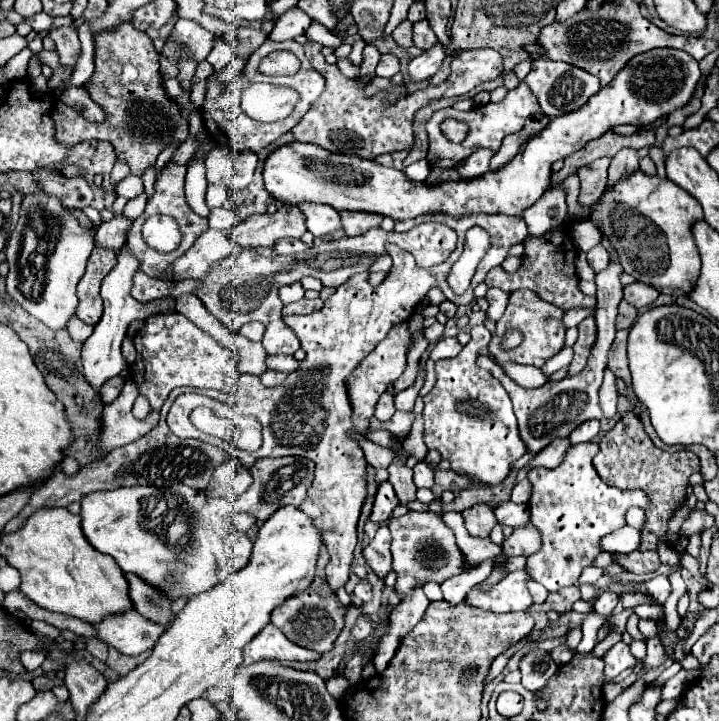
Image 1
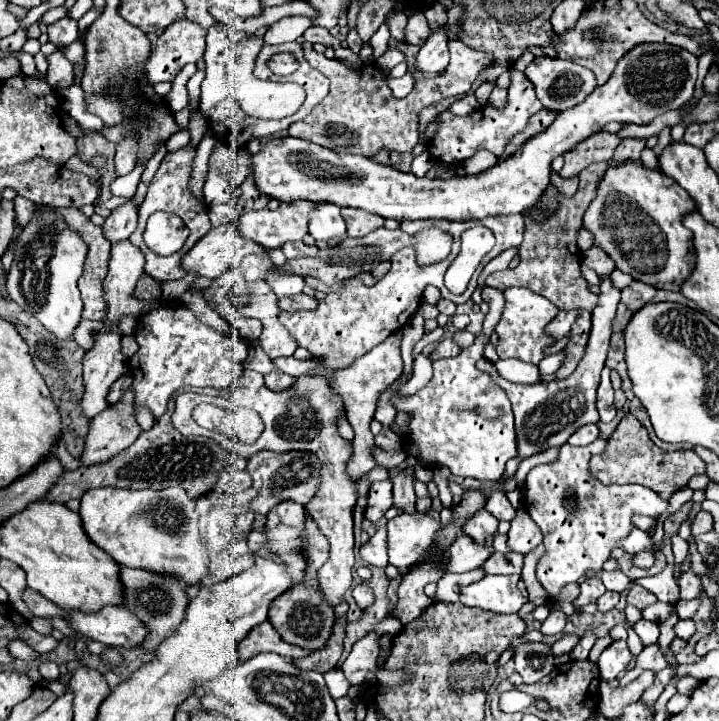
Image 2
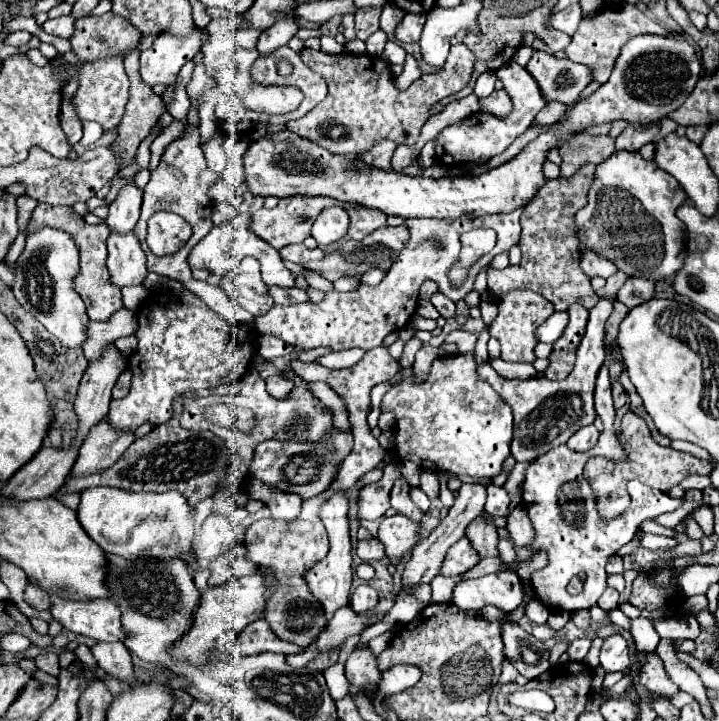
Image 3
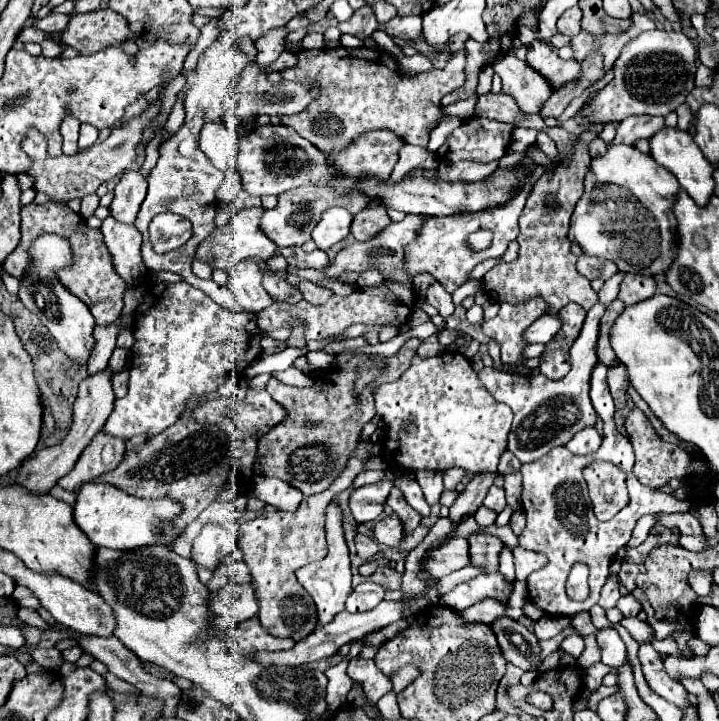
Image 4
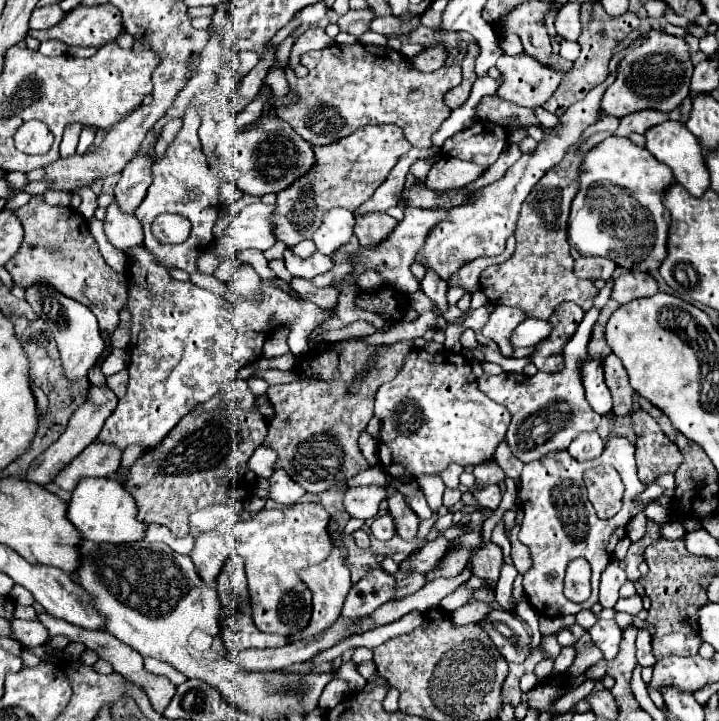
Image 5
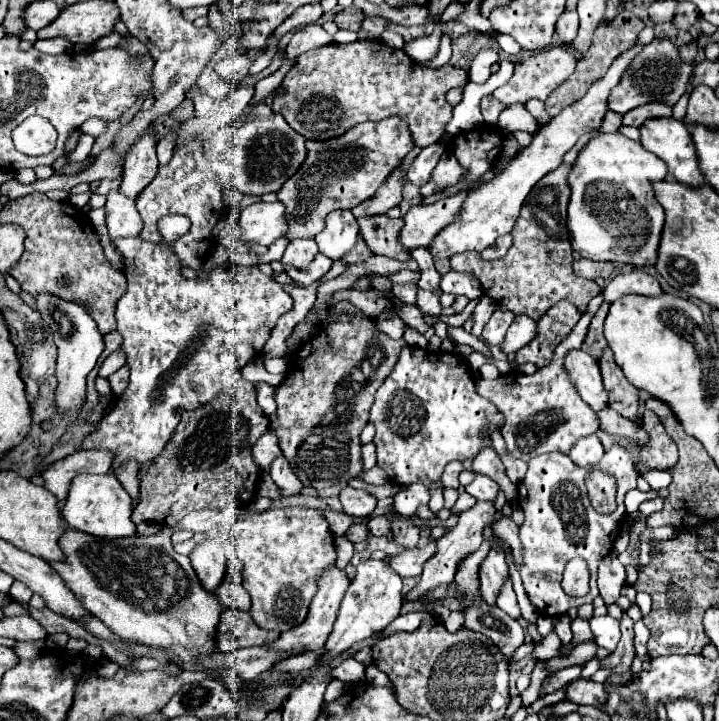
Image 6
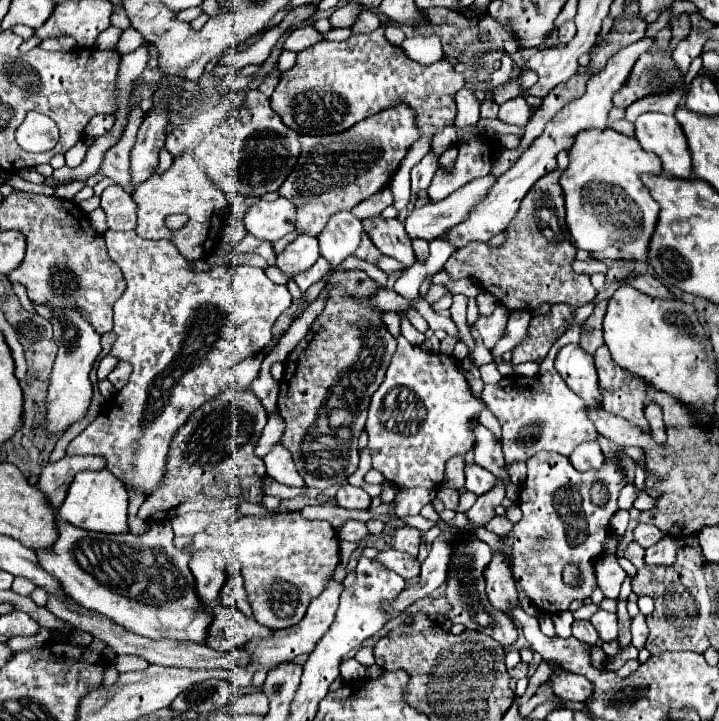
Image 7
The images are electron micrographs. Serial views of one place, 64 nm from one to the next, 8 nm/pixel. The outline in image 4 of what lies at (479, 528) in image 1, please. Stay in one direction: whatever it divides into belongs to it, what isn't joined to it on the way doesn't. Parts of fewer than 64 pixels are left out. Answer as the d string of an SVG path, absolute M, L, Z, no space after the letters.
M478 532L468 536L470 542L470 554L472 554L472 564L482 568L482 572L496 572L498 570L498 554L504 548L504 544L490 534Z

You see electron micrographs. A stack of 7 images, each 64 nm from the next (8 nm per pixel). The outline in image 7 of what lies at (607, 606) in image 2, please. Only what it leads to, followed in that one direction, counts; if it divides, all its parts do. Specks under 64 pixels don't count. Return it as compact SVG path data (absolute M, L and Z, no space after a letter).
M604 554L598 564L596 564L596 578L598 578L598 588L602 590L604 598L618 600L620 586L626 578L626 572L618 564L614 554Z

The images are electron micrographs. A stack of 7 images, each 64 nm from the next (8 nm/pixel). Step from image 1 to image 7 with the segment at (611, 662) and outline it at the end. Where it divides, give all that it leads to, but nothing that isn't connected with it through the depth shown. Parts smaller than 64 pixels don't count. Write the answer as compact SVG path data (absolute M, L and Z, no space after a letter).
M600 610L600 612L596 612L590 618L590 622L596 628L596 632L598 632L602 642L614 642L618 638L618 620L616 620L616 614Z

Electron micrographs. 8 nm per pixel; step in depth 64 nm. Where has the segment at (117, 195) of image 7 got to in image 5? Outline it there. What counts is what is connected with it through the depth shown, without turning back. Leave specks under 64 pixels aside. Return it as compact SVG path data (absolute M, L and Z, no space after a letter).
M116 202L108 206L108 214L104 218L104 234L108 242L128 258L130 250L140 246L144 240L142 226L138 224L136 216L122 216L122 212L118 212Z

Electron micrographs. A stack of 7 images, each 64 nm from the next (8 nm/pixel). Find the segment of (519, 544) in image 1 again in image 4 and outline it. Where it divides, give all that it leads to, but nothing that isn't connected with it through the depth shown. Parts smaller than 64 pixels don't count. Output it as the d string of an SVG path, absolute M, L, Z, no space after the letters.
M516 510L516 512L512 514L512 518L510 518L510 526L512 526L514 534L516 534L516 536L520 536L520 534L522 534L522 530L526 528L526 514L524 514L522 510Z

